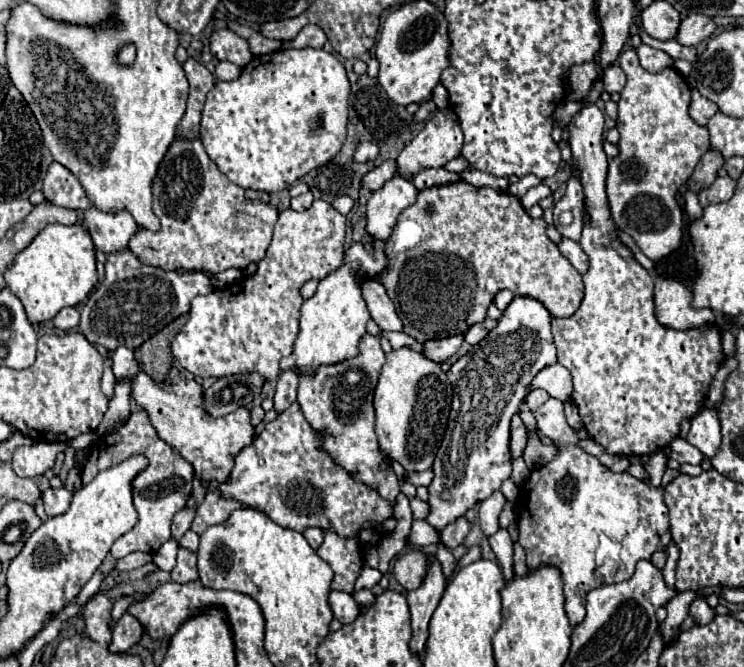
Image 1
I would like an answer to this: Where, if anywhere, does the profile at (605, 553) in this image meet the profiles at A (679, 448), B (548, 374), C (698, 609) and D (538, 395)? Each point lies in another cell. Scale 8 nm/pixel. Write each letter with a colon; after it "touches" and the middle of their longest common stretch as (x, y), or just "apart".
A: apart
B: touches (557, 398)
C: apart
D: touches (542, 404)

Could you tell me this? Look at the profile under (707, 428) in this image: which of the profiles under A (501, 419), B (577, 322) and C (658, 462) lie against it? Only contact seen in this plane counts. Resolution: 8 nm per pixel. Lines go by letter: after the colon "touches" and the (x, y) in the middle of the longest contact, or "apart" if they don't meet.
A: apart
B: touches (697, 414)
C: apart

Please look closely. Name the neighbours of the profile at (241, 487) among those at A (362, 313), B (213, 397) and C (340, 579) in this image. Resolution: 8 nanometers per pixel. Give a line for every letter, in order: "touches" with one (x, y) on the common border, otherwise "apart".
A: apart
B: apart
C: touches (339, 534)

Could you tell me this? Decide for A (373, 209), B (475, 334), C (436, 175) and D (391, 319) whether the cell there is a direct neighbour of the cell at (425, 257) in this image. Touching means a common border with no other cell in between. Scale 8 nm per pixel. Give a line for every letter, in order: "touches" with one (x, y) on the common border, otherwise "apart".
A: touches (399, 215)
B: touches (474, 324)
C: touches (440, 186)
D: touches (391, 302)

